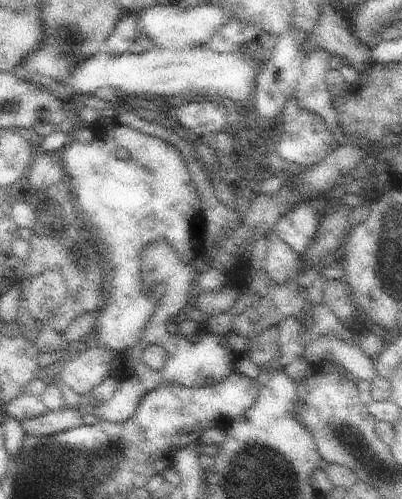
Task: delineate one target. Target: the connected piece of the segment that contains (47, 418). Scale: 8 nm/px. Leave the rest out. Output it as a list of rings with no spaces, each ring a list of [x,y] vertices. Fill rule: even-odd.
[[[61,409],[61,411],[47,411],[41,417],[29,419],[29,421],[21,421],[21,427],[27,435],[33,437],[49,437],[49,435],[57,435],[63,433],[67,429],[77,429],[83,427],[83,417],[85,413],[81,409]]]

